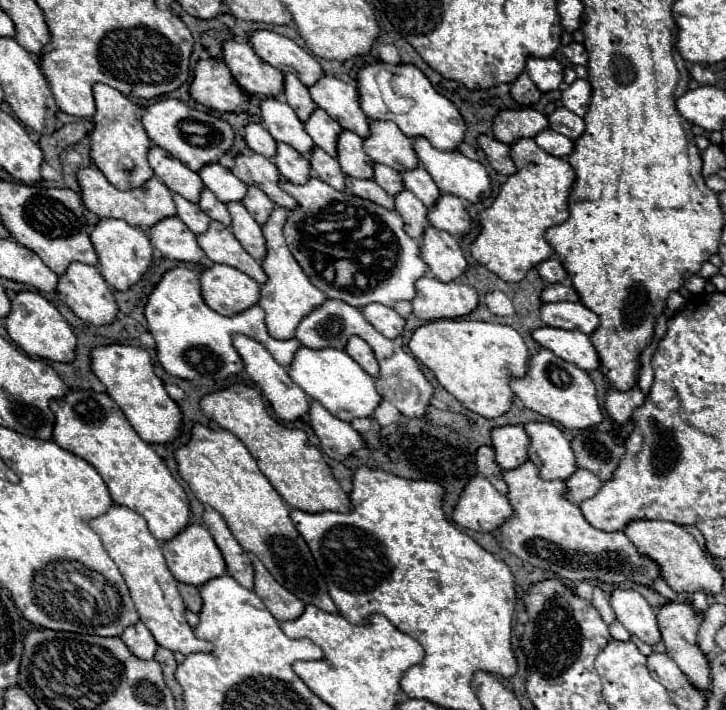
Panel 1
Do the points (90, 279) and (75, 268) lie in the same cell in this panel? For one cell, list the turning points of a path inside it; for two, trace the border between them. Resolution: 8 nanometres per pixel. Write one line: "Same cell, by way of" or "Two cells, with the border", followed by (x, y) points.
Same cell, by way of (83, 271)

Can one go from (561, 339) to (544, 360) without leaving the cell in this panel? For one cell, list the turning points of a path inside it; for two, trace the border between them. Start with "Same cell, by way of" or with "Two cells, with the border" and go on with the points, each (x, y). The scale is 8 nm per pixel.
Two cells, with the border (541, 348), (549, 349), (560, 359), (573, 363), (580, 367), (580, 369), (588, 372)

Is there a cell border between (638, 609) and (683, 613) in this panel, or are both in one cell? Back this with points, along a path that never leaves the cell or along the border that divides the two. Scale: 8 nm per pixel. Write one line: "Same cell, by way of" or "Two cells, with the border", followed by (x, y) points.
Two cells, with the border (657, 610), (657, 622), (661, 633), (662, 642)

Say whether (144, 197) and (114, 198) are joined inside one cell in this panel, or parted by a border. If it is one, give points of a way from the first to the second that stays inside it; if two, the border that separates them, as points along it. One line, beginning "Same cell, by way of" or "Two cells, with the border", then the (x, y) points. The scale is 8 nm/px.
Same cell, by way of (132, 194)

